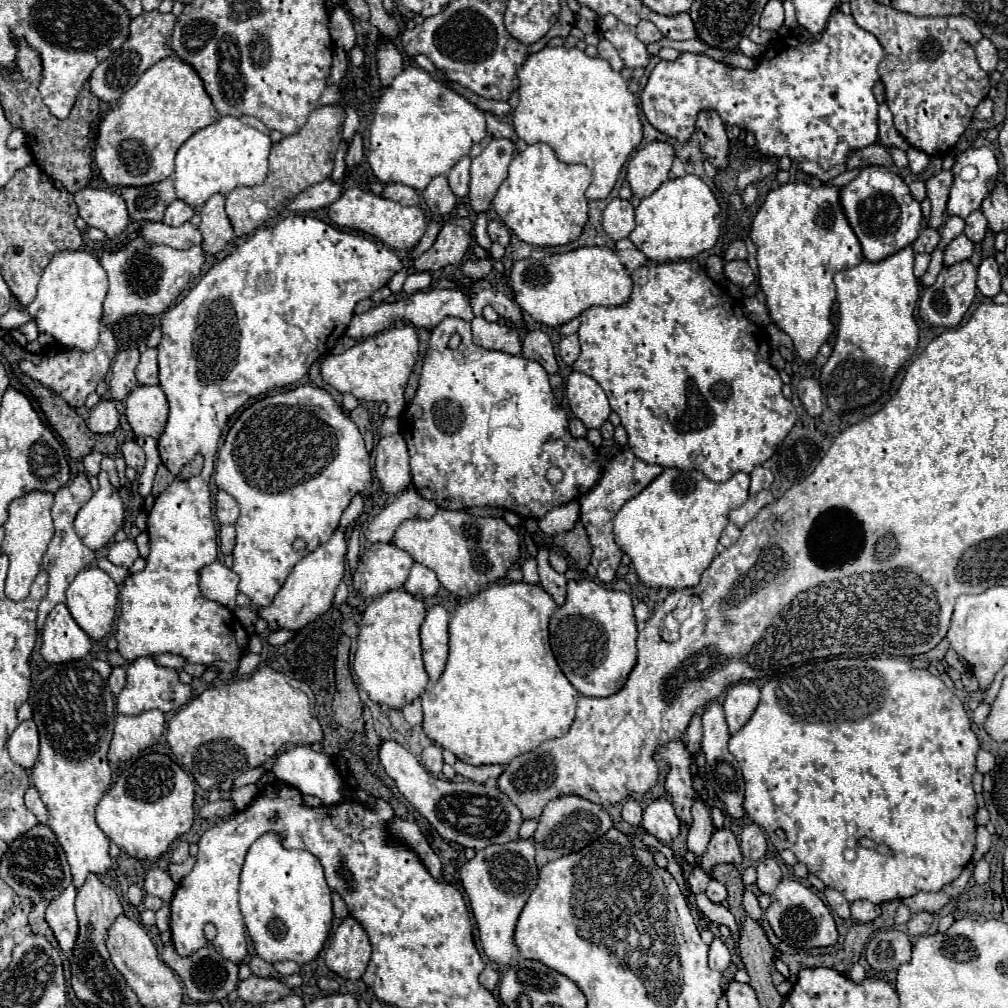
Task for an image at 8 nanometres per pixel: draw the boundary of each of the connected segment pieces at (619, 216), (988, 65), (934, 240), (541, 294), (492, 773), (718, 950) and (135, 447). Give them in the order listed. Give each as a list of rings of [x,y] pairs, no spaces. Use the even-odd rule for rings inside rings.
[[[614,199],[602,213],[602,229],[612,241],[620,241],[634,231],[634,207],[630,201]]]
[[[984,37],[984,39],[978,41],[978,45],[976,45],[976,57],[978,57],[980,67],[982,67],[986,73],[990,73],[990,71],[996,69],[996,63],[998,63],[998,51],[996,51],[996,47],[992,45],[990,39]]]
[[[927,227],[918,235],[918,239],[914,241],[912,247],[916,253],[932,253],[934,247],[938,245],[938,241],[940,241],[940,233],[936,229]]]
[[[580,247],[544,259],[516,261],[510,269],[508,283],[520,309],[534,321],[548,327],[560,327],[594,305],[612,307],[626,303],[632,293],[632,279],[628,271],[620,263],[618,255],[608,247]]]
[[[464,761],[454,763],[454,771],[474,783],[486,783],[488,779],[498,779],[502,773],[502,765],[468,765]]]
[[[716,937],[710,945],[710,967],[716,971],[724,971],[730,965],[730,951],[728,947]]]
[[[124,441],[122,443],[122,457],[124,457],[128,467],[134,467],[138,473],[142,473],[146,457],[144,457],[142,447],[136,441]]]

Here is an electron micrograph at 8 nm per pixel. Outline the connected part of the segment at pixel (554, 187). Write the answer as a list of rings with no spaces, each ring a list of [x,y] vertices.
[[[534,143],[512,159],[508,177],[498,187],[492,205],[502,223],[522,241],[534,247],[558,247],[576,241],[586,225],[588,201],[584,193],[590,181],[592,171],[586,165],[562,163],[550,145]]]

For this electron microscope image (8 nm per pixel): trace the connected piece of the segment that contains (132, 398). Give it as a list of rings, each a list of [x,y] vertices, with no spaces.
[[[138,385],[126,399],[126,419],[138,437],[158,439],[168,421],[168,401],[158,385]]]

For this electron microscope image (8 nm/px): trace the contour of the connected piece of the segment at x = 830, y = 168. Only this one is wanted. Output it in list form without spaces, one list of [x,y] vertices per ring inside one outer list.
[[[836,11],[828,19],[828,25],[818,41],[800,43],[794,37],[784,37],[768,47],[766,57],[762,57],[758,67],[752,71],[730,67],[724,61],[688,51],[680,53],[676,61],[660,61],[650,73],[640,95],[640,107],[654,129],[680,143],[690,141],[700,111],[716,111],[724,125],[738,125],[744,131],[752,131],[756,137],[756,147],[762,155],[786,155],[806,175],[828,183],[846,171],[850,149],[864,149],[878,141],[878,101],[872,93],[872,87],[878,81],[878,63],[882,57],[884,47],[880,41],[872,33],[864,31],[852,15]]]

